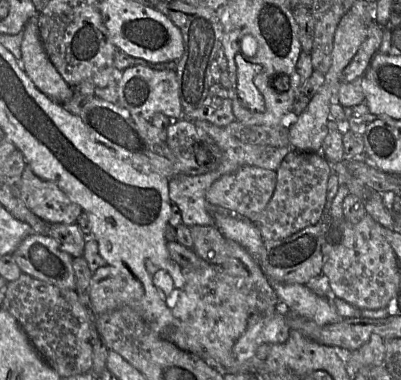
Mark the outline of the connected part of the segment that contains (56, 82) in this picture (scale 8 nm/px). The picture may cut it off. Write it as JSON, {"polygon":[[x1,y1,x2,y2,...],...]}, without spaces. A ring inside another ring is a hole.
{"polygon":[[37,16,32,17,24,28,21,44,21,65,35,86,51,100,65,105,75,90,59,74,42,45]]}

